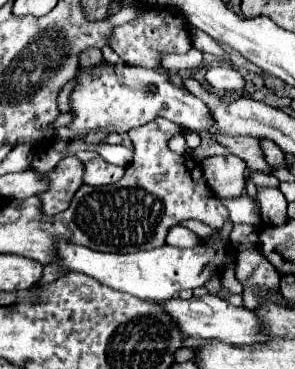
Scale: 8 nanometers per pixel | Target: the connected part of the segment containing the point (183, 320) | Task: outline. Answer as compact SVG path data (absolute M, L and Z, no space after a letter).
M206 294L198 298L170 298L164 302L158 302L164 314L168 314L180 328L184 336L196 336L196 338L220 338L230 344L252 344L252 342L264 342L268 336L264 332L258 332L258 318L248 308L236 308L218 296Z

